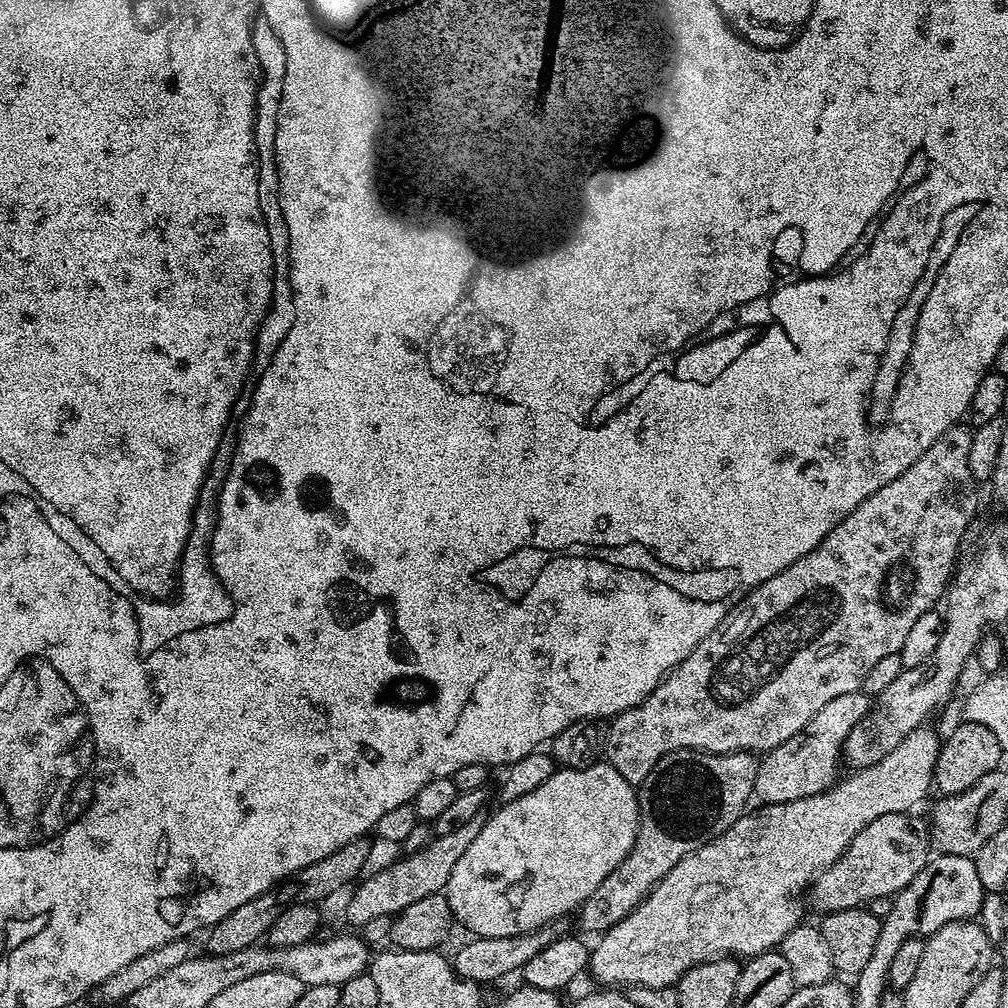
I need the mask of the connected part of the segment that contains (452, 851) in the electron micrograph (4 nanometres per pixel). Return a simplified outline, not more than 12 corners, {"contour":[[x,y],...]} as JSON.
{"contour":[[483,815],[407,853],[351,889],[363,930],[447,889]]}

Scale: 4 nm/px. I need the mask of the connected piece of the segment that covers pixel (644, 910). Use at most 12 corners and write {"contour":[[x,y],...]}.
{"contour":[[902,738],[826,792],[765,804],[599,937],[608,986],[671,989],[773,951],[796,899],[934,788]]}

